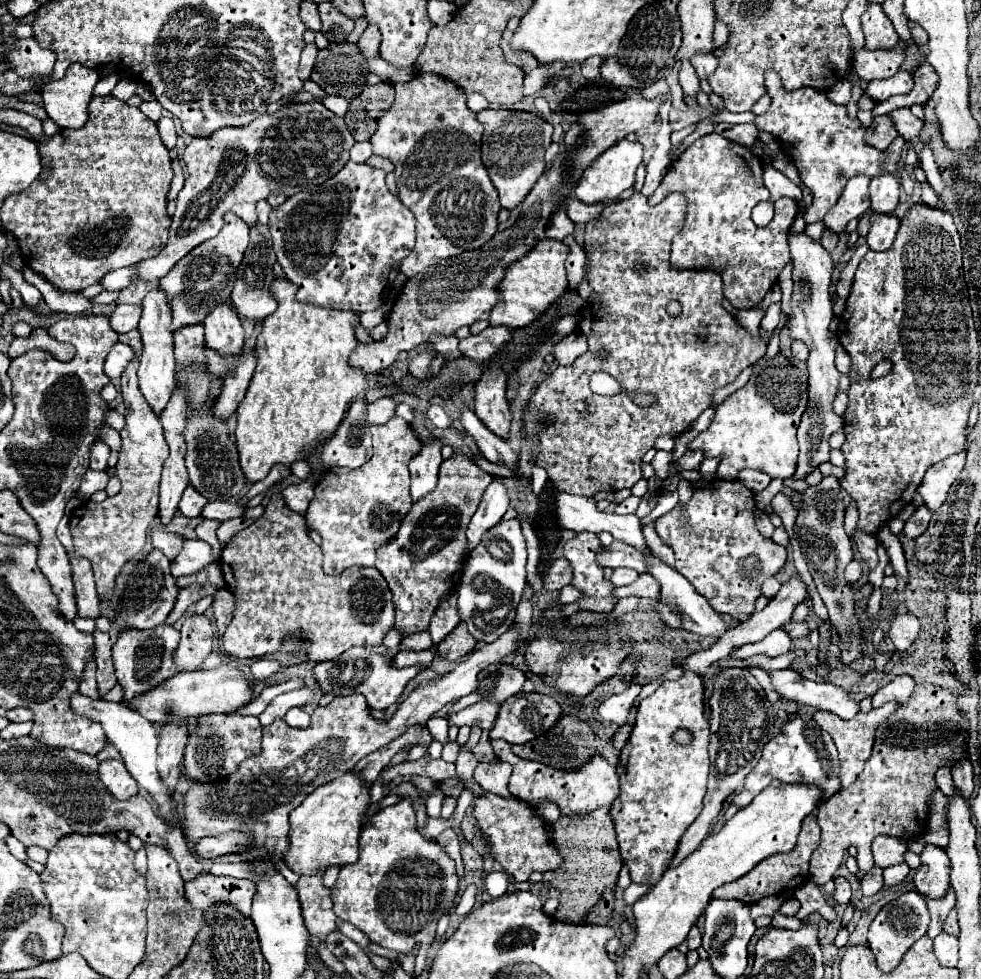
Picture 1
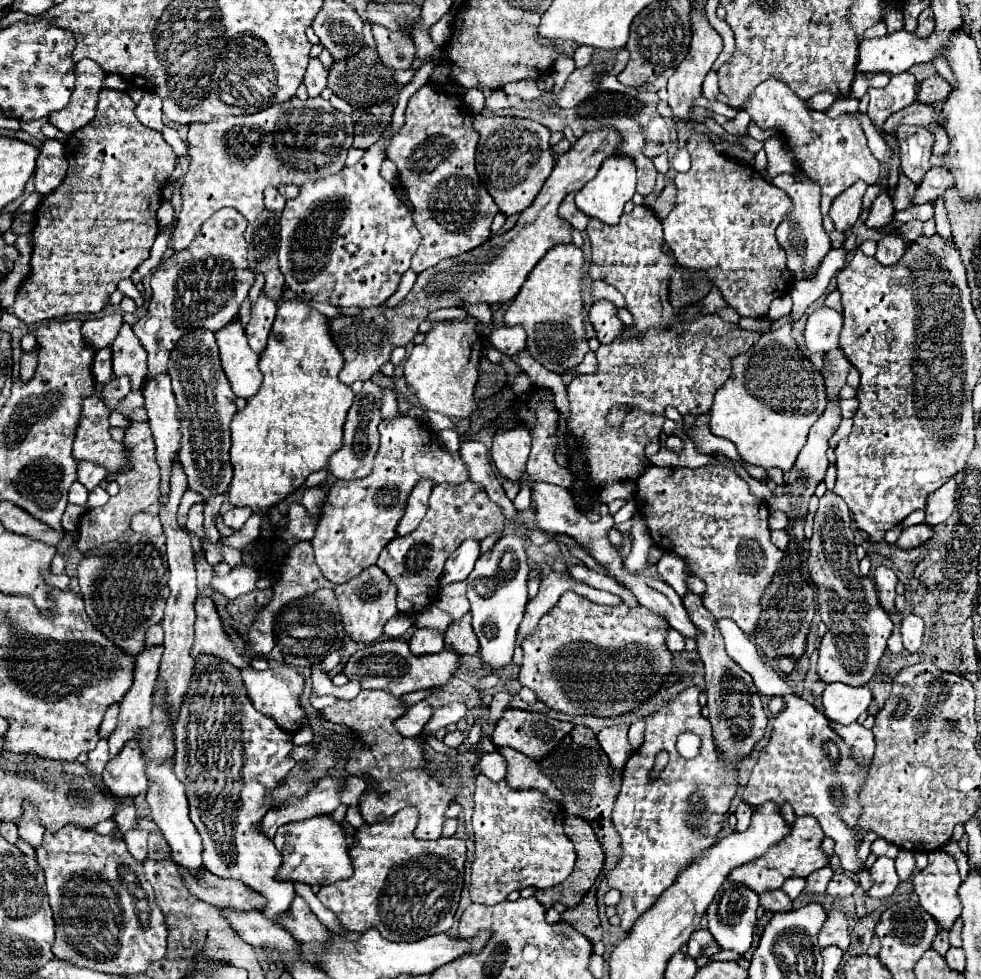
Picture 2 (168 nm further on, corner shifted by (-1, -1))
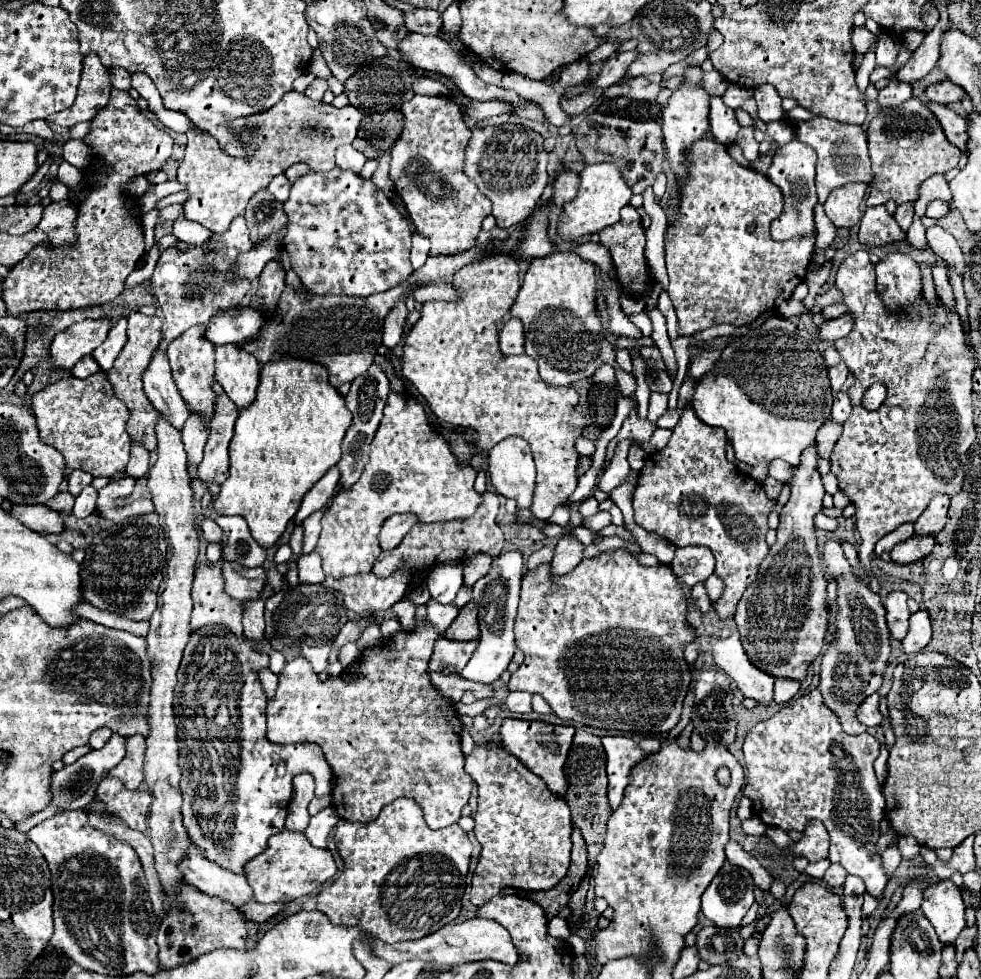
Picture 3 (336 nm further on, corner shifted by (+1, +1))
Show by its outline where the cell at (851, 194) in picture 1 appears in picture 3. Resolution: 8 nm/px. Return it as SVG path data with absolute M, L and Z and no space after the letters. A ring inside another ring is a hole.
M853 183L837 187L825 201L825 213L835 227L853 227L861 221L861 203L865 199L867 183Z

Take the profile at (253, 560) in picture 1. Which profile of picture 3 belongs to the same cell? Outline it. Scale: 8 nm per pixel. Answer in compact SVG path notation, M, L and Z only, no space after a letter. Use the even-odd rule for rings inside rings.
M395 571L393 575L379 579L373 573L351 575L345 579L327 577L323 585L343 593L345 607L363 615L385 611L403 599L407 589L407 571Z

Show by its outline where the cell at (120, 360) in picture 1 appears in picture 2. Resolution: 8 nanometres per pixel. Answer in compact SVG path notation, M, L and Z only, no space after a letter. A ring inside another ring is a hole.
M111 347L107 349L99 349L95 353L93 359L93 377L97 383L107 383L113 377L113 369L111 369Z

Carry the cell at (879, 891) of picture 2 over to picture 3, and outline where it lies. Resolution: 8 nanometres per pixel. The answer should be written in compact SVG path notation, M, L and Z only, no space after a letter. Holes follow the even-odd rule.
M889 845L889 847L881 853L881 857L883 857L883 869L885 869L887 875L893 875L895 869L899 867L901 859L903 859L903 857L901 857L901 851L899 851L897 845Z

